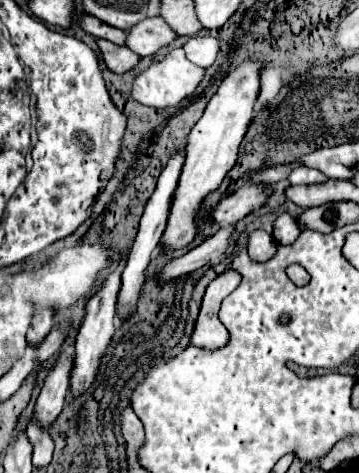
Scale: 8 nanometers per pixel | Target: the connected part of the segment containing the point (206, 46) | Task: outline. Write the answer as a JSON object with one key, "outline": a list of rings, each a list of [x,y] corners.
{"outline":[[[191,36],[181,48],[183,52],[187,52],[187,58],[193,64],[207,68],[215,62],[215,56],[219,52],[219,42],[213,36]]]}

